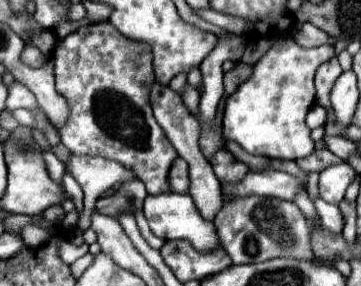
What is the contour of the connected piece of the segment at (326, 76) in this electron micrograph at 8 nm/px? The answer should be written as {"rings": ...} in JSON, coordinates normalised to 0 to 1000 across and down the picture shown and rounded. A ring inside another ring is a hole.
{"rings":[[[922,199],[917,213],[895,220],[884,241],[878,241],[878,360],[906,388],[906,430],[917,430],[928,416],[928,395],[922,395],[922,374],[917,374],[917,311],[934,283],[934,269],[945,262],[945,227],[934,213],[934,199]]]}

